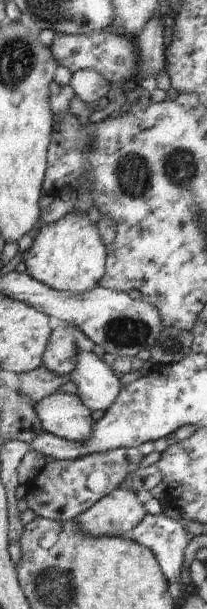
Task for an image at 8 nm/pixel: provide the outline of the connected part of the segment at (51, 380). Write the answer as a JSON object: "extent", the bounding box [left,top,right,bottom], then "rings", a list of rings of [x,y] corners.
{"extent":[19,366,72,405],"rings":[[[43,366],[34,372],[21,374],[19,389],[36,405],[59,393],[59,388],[71,380],[72,374],[58,376]]]}

